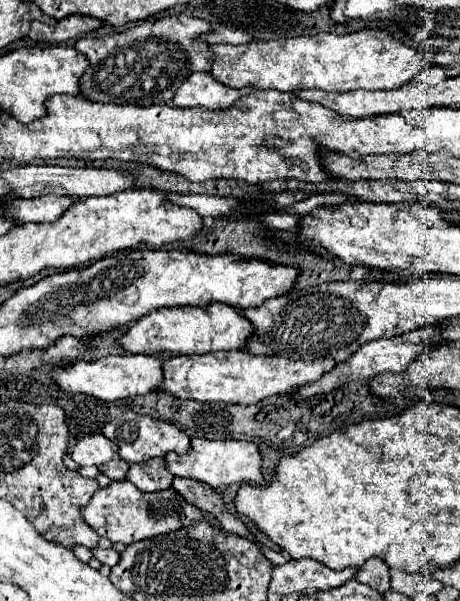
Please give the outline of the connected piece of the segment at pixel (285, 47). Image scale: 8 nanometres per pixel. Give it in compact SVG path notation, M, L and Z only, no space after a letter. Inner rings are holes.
M363 29L349 35L317 33L309 37L251 41L245 45L209 45L213 65L209 75L223 85L241 89L251 85L255 89L299 91L355 91L355 89L397 89L409 83L421 69L429 67L423 51L403 45L389 33L379 29Z

